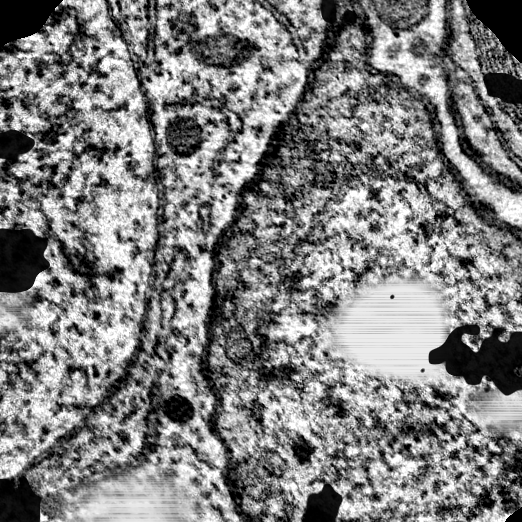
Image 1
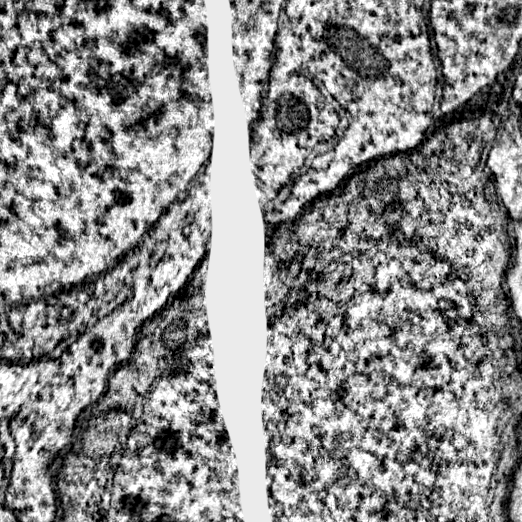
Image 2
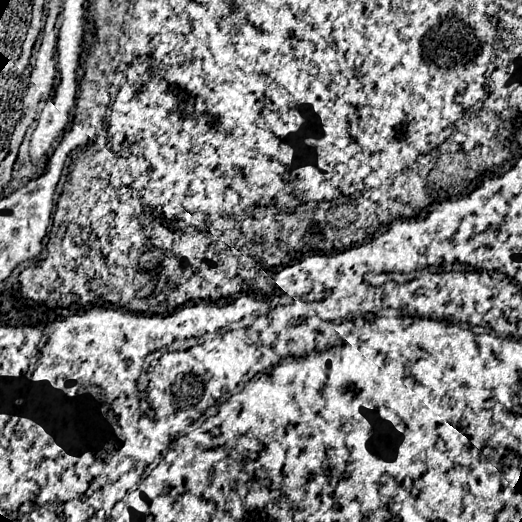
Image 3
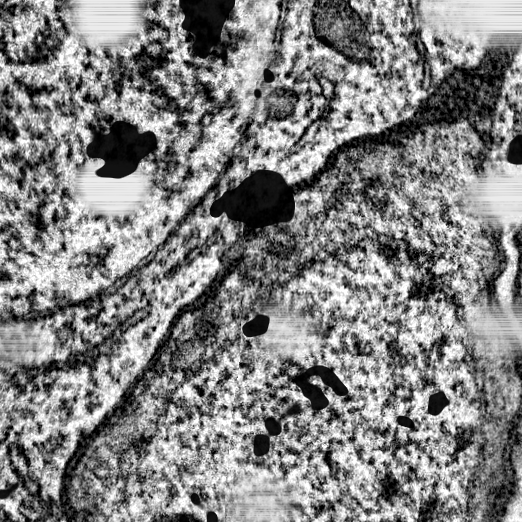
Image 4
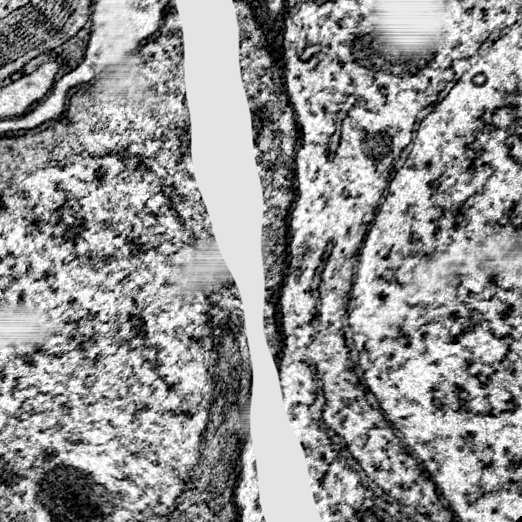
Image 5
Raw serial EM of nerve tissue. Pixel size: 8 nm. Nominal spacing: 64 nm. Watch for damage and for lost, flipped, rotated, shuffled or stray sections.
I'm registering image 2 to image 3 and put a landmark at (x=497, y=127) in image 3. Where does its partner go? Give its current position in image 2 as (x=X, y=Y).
(x=72, y=494)

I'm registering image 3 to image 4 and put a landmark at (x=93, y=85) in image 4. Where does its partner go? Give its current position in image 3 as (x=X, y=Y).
(x=327, y=520)

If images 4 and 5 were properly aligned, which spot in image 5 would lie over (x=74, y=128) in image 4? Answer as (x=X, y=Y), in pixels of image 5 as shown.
(x=503, y=302)

